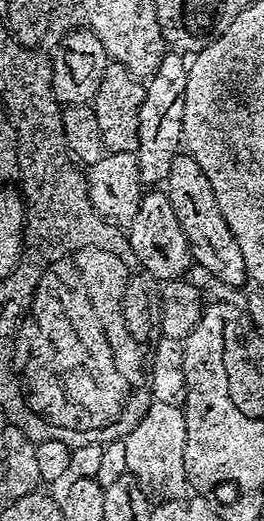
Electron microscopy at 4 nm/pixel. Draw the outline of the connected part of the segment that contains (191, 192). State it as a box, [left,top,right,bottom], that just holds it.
[164,153,248,287]

